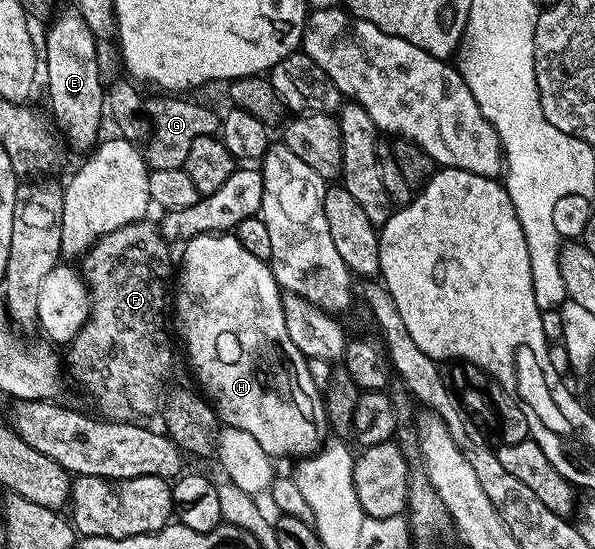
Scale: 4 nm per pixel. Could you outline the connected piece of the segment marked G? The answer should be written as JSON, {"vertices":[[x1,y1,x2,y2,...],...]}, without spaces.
{"vertices":[[179,95,148,96,145,101,145,113,149,118,149,136,145,142,146,162,151,169,181,169,189,159,189,147,202,137,218,134,221,129,221,117,207,105,198,105,195,101,182,101]]}

